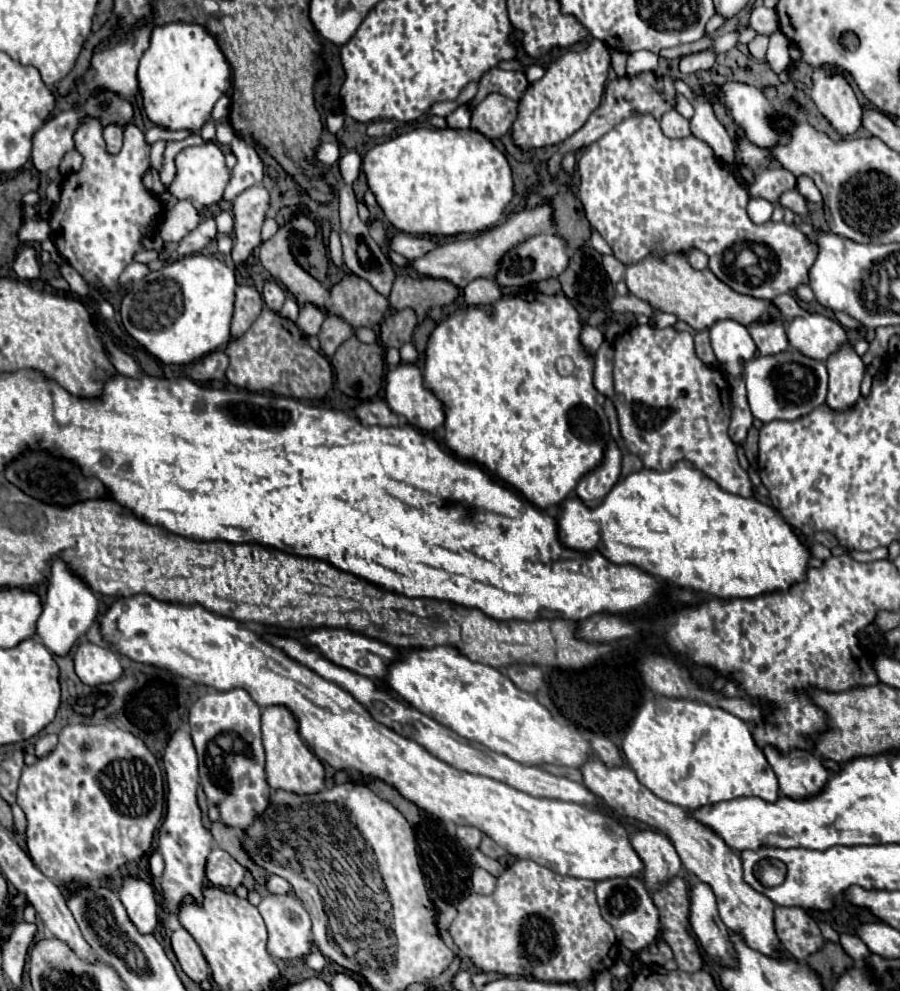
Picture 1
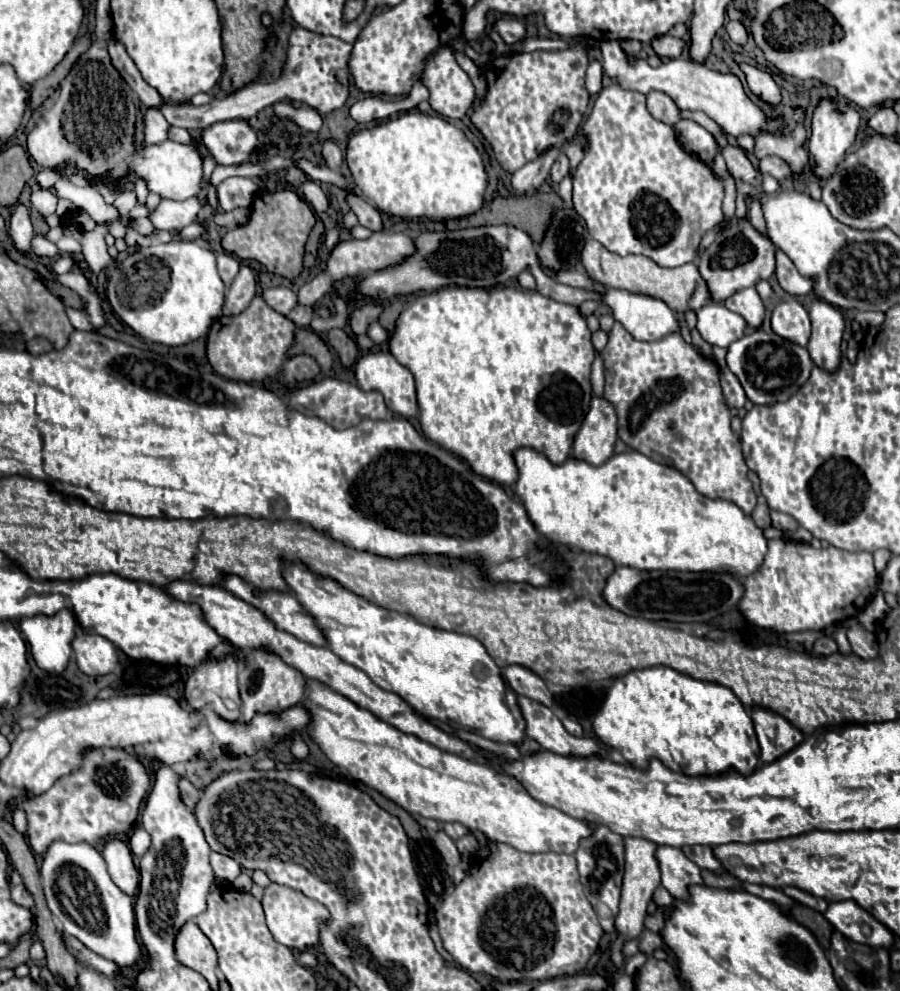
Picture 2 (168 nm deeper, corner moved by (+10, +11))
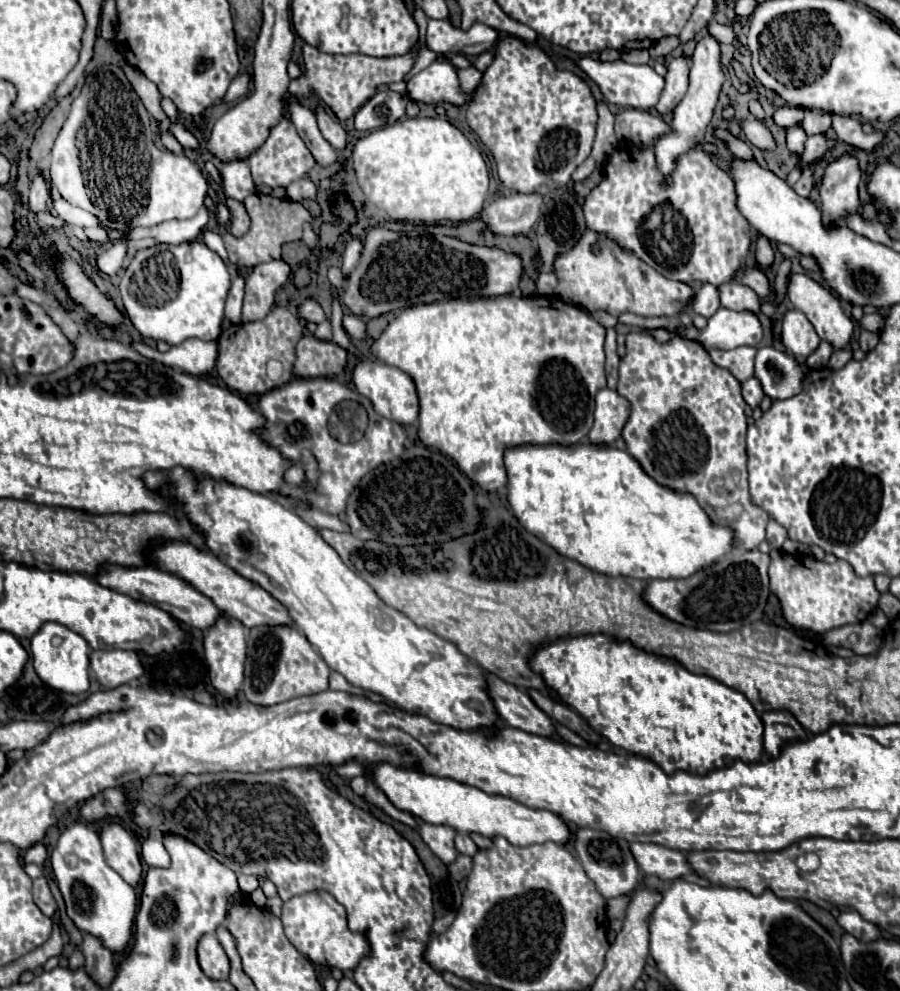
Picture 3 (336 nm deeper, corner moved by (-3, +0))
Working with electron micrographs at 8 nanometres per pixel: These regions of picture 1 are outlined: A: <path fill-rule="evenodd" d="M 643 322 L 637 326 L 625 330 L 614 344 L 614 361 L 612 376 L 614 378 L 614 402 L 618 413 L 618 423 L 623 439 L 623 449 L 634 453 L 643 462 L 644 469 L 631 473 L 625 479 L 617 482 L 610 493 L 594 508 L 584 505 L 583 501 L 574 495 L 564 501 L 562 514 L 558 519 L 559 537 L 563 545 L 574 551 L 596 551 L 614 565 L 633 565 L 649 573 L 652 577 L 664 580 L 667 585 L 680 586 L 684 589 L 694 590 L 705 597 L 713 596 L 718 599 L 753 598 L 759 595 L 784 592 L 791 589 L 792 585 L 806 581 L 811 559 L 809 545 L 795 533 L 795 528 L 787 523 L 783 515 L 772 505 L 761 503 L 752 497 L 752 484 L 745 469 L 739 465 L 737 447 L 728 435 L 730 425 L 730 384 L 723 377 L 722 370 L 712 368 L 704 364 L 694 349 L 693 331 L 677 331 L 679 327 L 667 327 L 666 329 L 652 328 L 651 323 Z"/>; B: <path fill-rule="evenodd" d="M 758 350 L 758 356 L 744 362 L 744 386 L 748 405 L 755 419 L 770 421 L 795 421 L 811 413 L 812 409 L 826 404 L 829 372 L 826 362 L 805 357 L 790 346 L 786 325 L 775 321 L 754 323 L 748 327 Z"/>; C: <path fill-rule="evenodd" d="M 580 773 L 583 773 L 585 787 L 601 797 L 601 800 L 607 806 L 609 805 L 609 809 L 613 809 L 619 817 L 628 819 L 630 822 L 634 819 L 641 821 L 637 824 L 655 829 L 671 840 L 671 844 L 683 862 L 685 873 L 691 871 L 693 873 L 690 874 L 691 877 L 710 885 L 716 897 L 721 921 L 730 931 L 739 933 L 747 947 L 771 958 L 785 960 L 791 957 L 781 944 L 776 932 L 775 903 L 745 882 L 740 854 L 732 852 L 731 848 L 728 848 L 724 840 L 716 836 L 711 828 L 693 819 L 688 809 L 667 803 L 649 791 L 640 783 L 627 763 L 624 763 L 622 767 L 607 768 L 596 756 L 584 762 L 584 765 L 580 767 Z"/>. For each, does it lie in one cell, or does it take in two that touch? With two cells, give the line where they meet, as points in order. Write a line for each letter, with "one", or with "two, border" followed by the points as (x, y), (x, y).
A: two, border (644, 468), (667, 469), (679, 460), (688, 460), (720, 488), (751, 497)
B: two, border (790, 346), (781, 352), (759, 355)
C: one

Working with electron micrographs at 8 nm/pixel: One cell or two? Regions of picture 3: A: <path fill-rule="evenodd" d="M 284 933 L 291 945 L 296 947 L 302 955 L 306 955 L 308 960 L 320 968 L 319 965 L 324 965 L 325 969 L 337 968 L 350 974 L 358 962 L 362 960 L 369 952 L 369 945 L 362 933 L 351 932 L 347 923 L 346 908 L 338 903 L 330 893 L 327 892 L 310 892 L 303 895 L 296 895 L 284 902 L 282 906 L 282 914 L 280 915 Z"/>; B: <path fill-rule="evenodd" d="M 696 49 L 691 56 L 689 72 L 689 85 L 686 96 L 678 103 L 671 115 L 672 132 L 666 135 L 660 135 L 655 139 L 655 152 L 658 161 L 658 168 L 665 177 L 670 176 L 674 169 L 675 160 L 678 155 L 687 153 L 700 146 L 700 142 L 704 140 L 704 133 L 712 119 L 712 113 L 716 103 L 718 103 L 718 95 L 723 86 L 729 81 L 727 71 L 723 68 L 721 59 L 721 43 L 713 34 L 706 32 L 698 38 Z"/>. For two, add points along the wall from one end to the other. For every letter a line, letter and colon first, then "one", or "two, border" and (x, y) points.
A: one
B: one

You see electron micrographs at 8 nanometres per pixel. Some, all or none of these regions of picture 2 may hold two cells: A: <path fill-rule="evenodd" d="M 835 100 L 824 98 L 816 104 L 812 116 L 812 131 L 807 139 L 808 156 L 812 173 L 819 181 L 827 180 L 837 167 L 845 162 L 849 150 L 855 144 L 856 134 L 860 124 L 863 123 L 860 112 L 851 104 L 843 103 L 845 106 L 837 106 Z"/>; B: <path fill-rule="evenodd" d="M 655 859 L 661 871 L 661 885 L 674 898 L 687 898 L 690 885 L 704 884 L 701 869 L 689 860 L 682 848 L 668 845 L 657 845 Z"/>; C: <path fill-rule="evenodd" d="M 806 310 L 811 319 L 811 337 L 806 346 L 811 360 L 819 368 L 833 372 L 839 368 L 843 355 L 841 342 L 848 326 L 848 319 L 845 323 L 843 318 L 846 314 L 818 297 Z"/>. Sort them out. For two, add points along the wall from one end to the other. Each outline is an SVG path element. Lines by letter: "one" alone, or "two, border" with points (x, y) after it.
A: one
B: one
C: one

